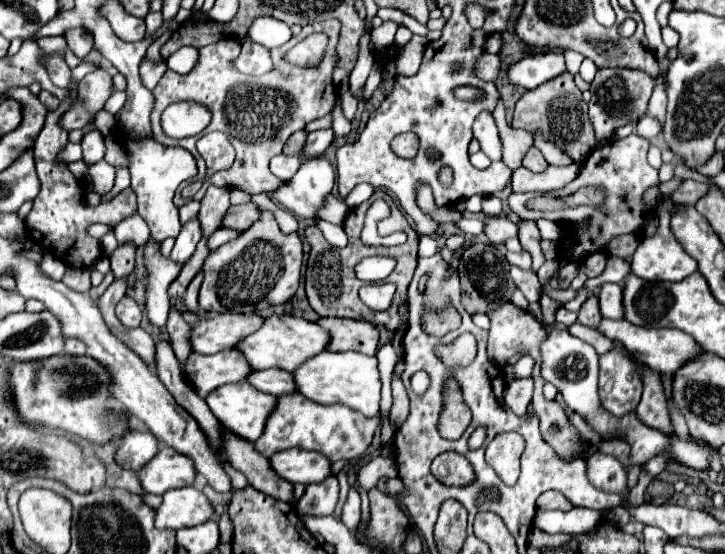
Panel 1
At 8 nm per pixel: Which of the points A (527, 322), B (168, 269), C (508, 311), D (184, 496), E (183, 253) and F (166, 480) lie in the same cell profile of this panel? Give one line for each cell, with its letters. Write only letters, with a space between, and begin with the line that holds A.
A C
B
D
E
F

